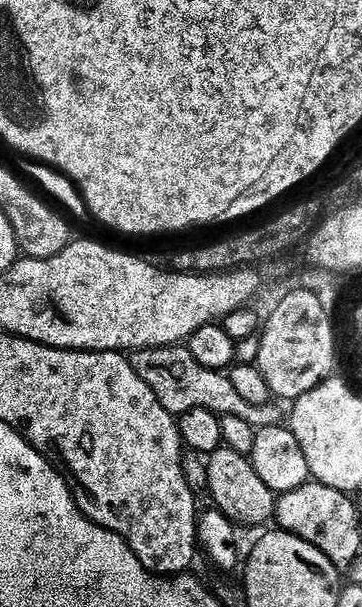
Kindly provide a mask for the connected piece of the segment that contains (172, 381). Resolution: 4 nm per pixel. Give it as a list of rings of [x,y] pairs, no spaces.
[[[166,346],[164,348],[138,348],[132,353],[131,363],[147,382],[147,386],[159,398],[161,405],[180,418],[187,410],[202,408],[211,410],[218,416],[238,416],[251,422],[253,428],[271,428],[280,425],[283,412],[277,409],[276,403],[267,406],[251,406],[251,402],[243,402],[243,398],[235,391],[235,386],[229,381],[224,371],[208,368],[200,364],[185,346]]]

